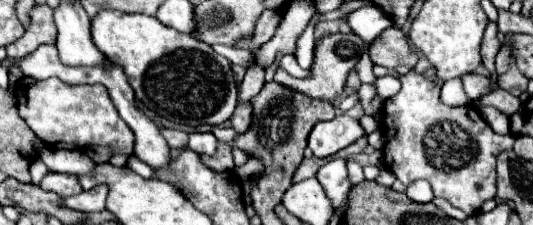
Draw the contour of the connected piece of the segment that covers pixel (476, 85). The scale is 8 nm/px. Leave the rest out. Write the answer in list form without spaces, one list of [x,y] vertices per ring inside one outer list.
[[[466,74],[466,76],[462,76],[462,82],[464,82],[464,90],[470,100],[476,100],[484,94],[490,94],[492,90],[498,88],[498,84],[492,84],[490,78],[478,76],[478,74]]]

